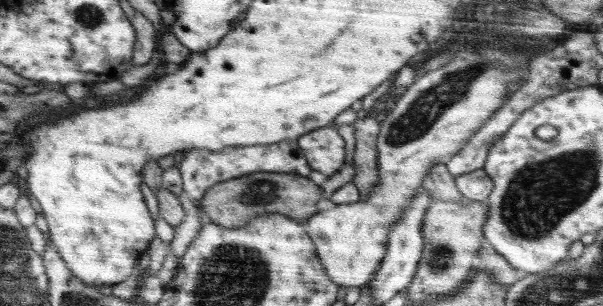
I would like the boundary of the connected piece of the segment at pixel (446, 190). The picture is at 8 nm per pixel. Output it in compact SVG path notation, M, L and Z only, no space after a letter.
M448 157L442 159L438 163L434 163L434 167L430 167L428 175L422 181L422 187L428 190L430 196L436 201L468 201L463 194L456 188L454 177L446 168Z

